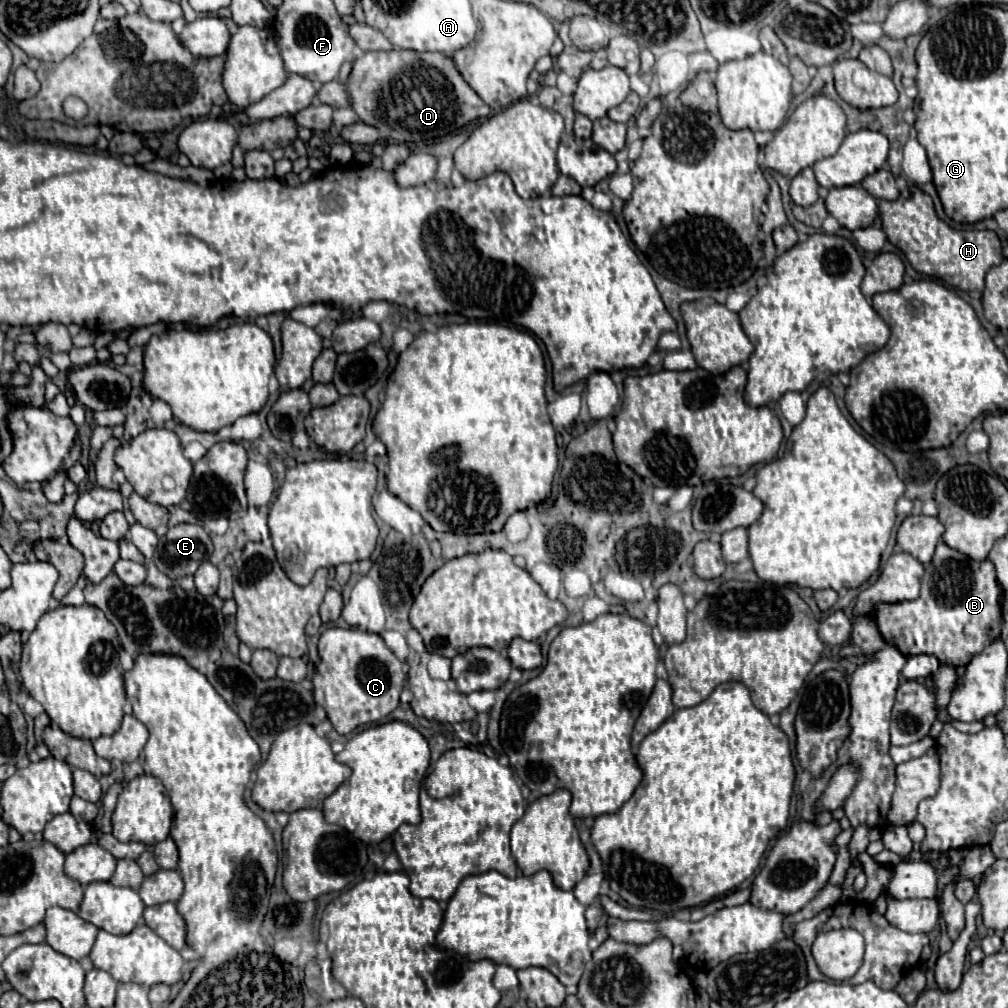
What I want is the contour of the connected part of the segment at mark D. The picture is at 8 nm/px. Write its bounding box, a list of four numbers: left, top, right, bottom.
[350,52,490,142]

